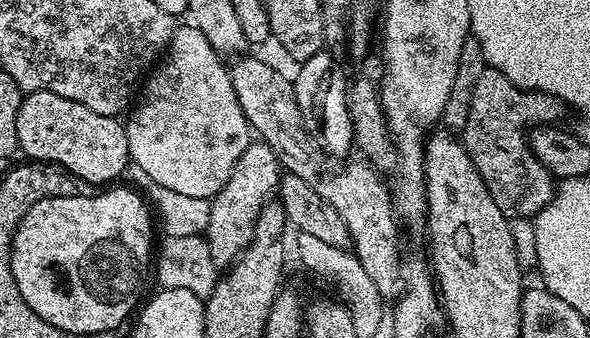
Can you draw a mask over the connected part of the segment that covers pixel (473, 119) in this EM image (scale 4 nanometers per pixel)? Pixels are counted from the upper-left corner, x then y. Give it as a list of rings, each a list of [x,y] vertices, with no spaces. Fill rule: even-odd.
[[[486,67],[484,73],[476,81],[476,89],[472,89],[472,109],[468,109],[468,121],[460,133],[460,138],[466,145],[466,152],[472,157],[480,177],[484,177],[484,185],[488,185],[488,193],[492,193],[492,201],[500,205],[500,213],[513,221],[517,219],[533,220],[554,200],[556,194],[556,180],[532,153],[528,142],[528,129],[535,125],[554,125],[564,112],[562,100],[543,91],[525,91],[522,87],[512,85],[504,73]]]

